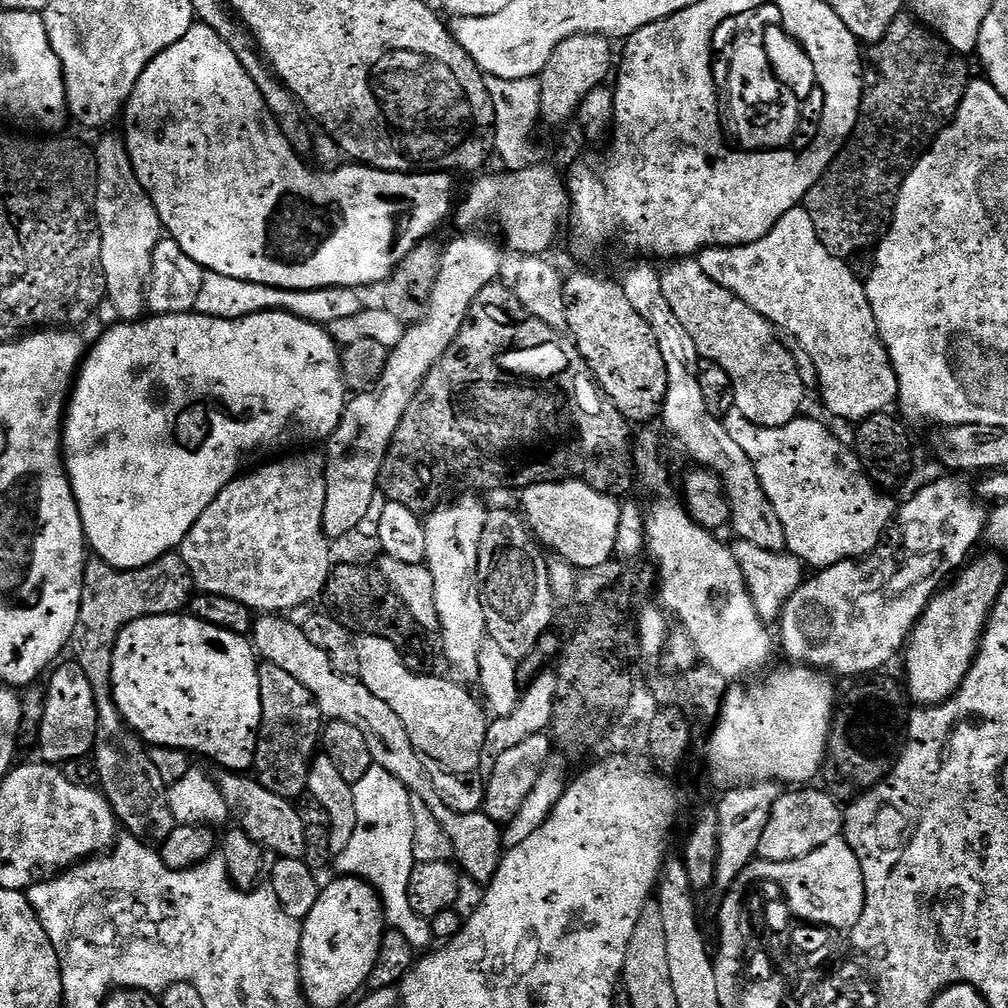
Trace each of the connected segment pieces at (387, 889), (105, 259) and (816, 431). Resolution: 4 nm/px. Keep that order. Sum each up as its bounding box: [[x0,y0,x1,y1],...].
[[335,766,434,950],[95,135,162,322],[723,410,894,570]]

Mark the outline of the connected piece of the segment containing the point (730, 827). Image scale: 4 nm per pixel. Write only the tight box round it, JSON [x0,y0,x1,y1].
[715,784,782,894]

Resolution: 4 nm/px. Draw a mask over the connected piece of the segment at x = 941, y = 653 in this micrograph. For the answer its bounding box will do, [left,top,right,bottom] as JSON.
[902,555,1006,705]

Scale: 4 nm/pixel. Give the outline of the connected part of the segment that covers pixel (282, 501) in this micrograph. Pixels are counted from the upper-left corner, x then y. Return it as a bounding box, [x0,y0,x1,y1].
[178,454,334,614]

